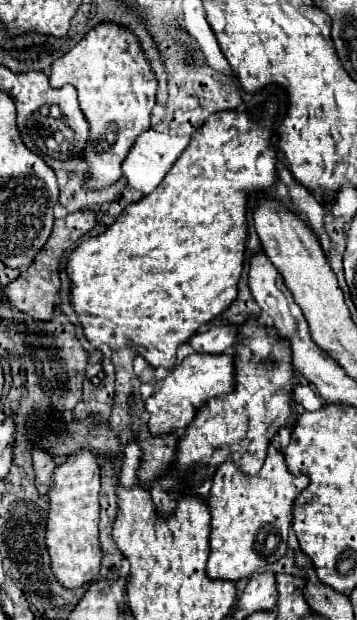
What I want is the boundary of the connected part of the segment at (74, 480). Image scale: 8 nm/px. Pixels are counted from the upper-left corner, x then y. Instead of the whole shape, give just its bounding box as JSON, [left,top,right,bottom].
[46,450,102,588]

